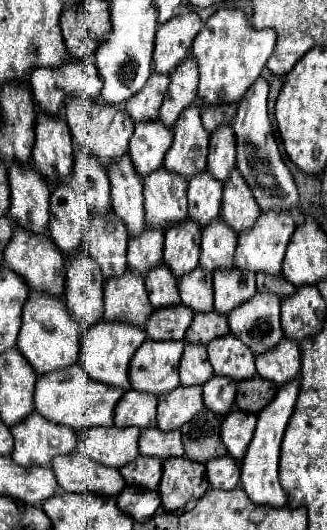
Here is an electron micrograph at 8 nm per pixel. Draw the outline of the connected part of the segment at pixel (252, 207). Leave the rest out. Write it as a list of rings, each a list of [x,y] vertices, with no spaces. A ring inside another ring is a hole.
[[[235,168],[233,174],[229,176],[229,182],[223,184],[221,216],[235,232],[241,232],[255,224],[257,214],[259,214],[259,206],[247,182],[241,178],[241,172]]]

